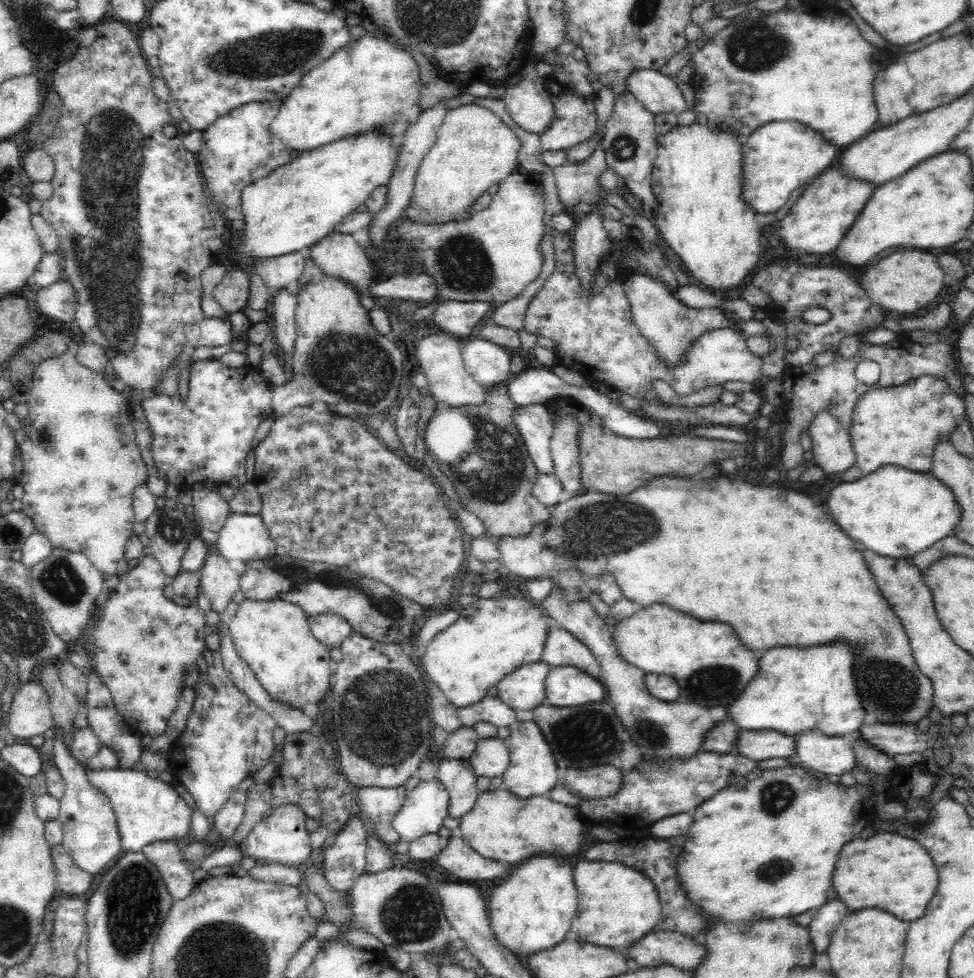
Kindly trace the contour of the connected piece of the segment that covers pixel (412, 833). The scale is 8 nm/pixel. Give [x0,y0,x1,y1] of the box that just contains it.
[392,781,448,842]

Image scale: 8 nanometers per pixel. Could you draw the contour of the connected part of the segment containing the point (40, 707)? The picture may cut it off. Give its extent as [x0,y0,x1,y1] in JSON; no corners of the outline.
[9,680,55,739]

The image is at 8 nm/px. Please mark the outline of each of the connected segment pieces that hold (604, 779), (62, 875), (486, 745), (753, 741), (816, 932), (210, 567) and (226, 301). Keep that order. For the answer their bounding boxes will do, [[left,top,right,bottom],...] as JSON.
[[563,764,622,799],[50,844,92,894],[467,736,510,778],[734,726,794,760],[807,898,848,954],[199,552,240,614],[213,270,248,313]]

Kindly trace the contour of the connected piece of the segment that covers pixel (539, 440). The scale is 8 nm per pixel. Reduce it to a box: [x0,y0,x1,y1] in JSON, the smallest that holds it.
[512,404,554,474]

